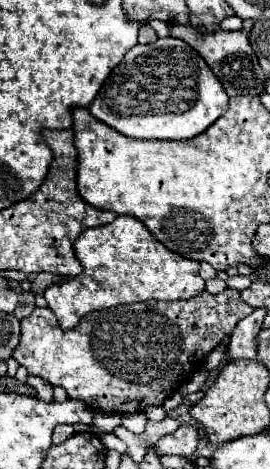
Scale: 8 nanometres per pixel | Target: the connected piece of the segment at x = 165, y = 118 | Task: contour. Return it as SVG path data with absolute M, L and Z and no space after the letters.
M172 36L158 38L154 44L136 44L124 60L110 72L106 82L102 84L98 96L94 98L92 106L88 108L90 114L104 122L106 126L114 128L116 132L138 138L138 140L190 140L202 134L210 124L214 124L228 108L228 96L216 80L214 72L202 60L202 56Z

